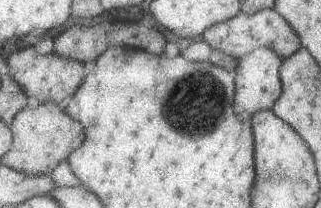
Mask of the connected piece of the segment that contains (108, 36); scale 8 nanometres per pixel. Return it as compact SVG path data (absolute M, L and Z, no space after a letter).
M138 20L124 22L101 22L93 26L75 25L63 31L55 40L53 52L80 63L94 65L98 58L111 47L135 47L156 55L165 54L167 38L157 28L146 29L139 25Z

